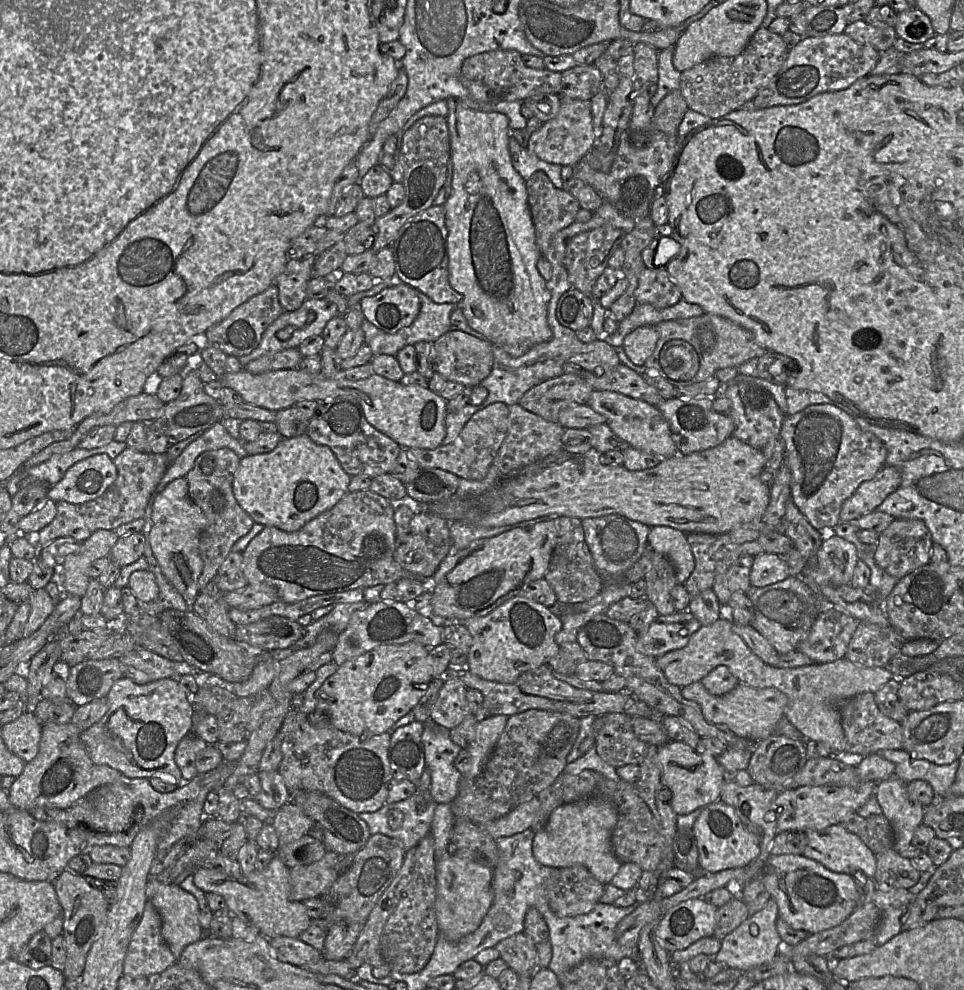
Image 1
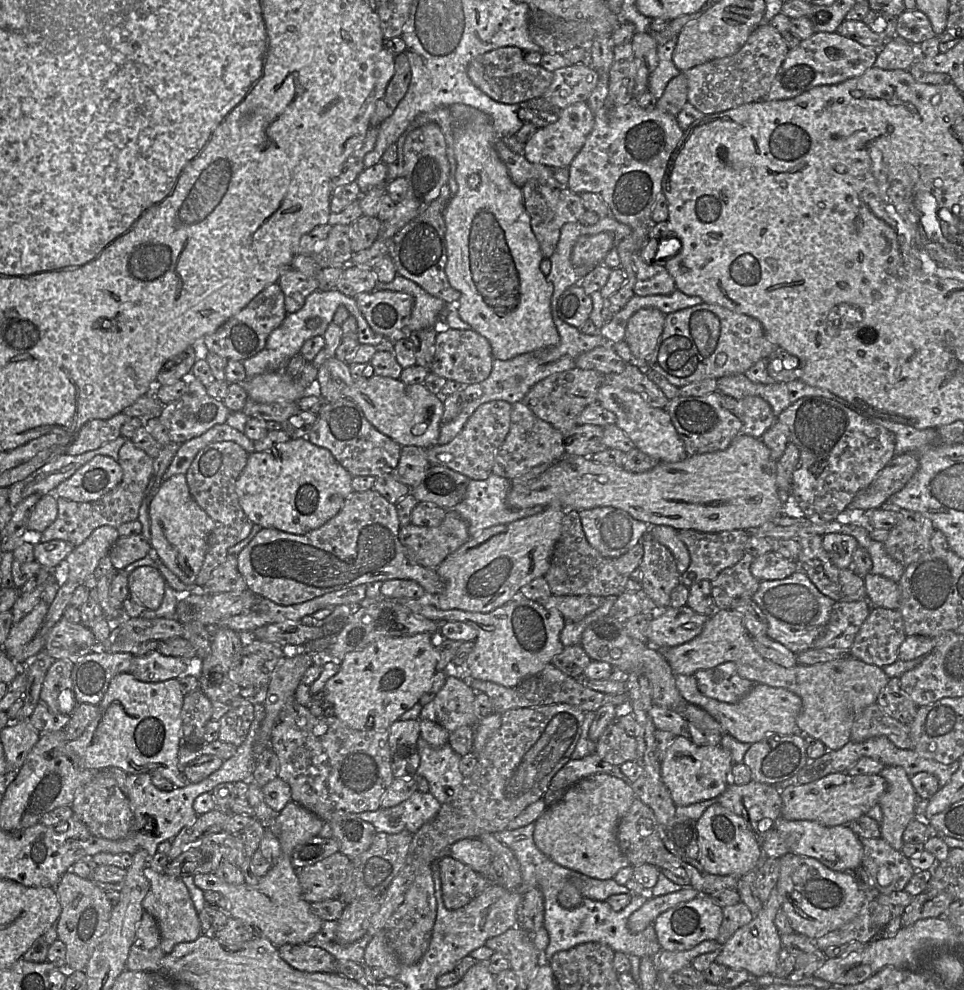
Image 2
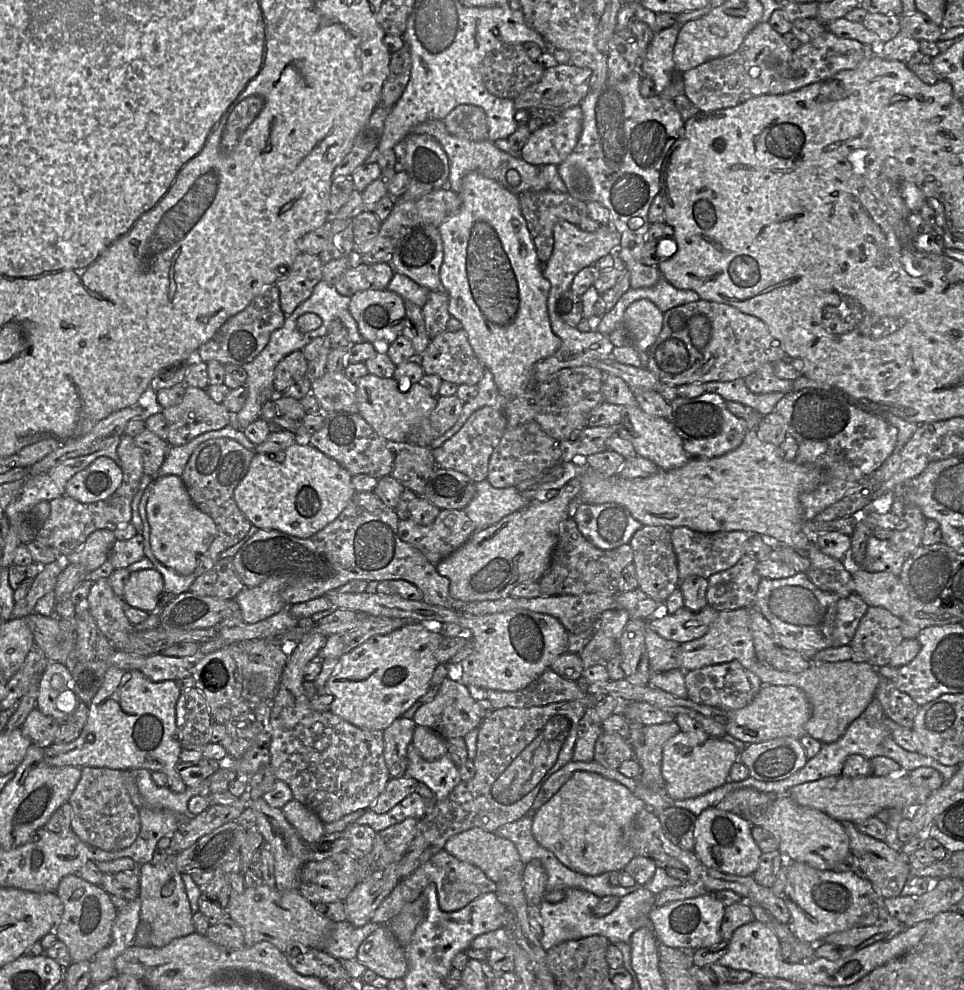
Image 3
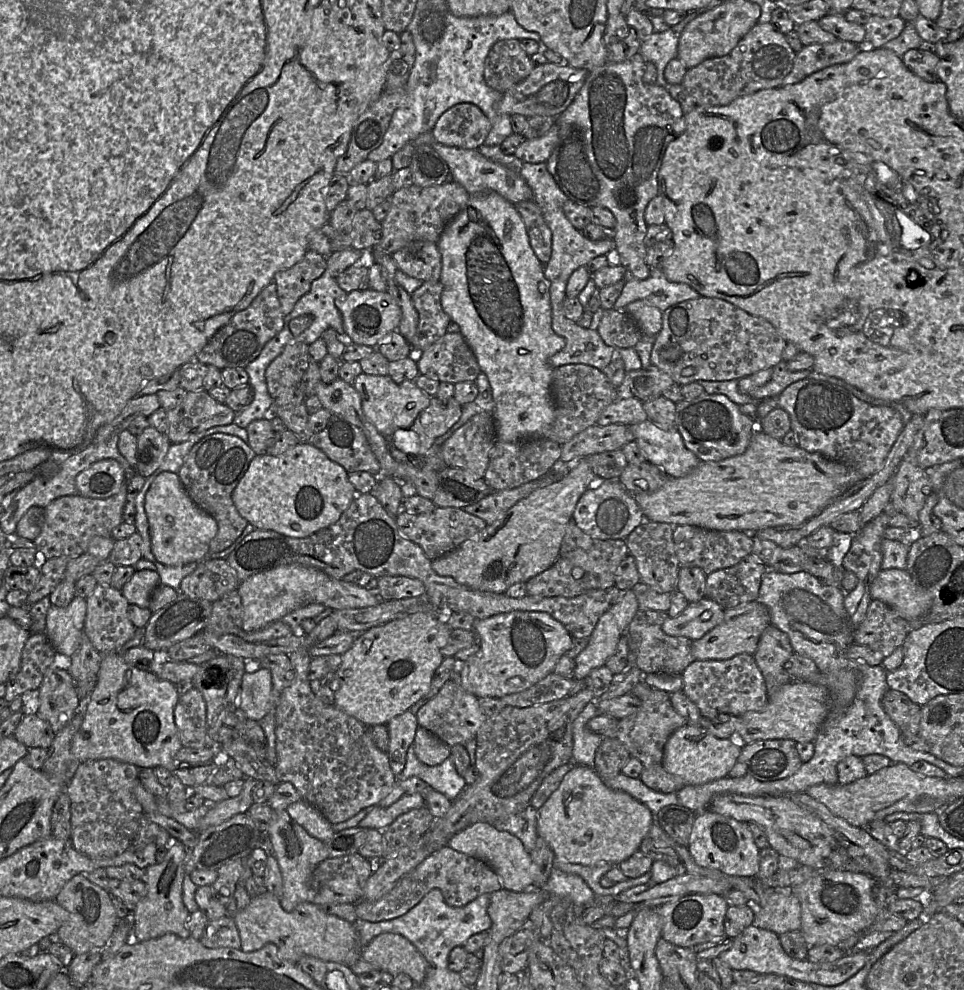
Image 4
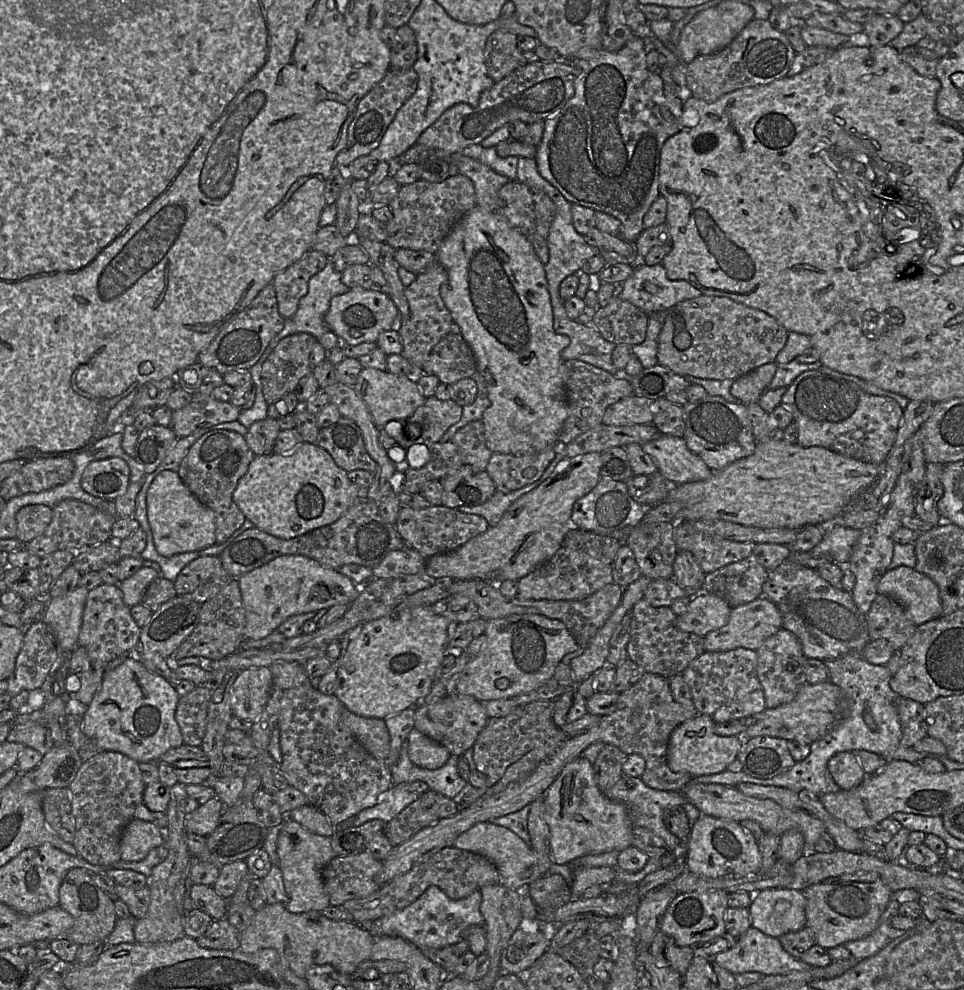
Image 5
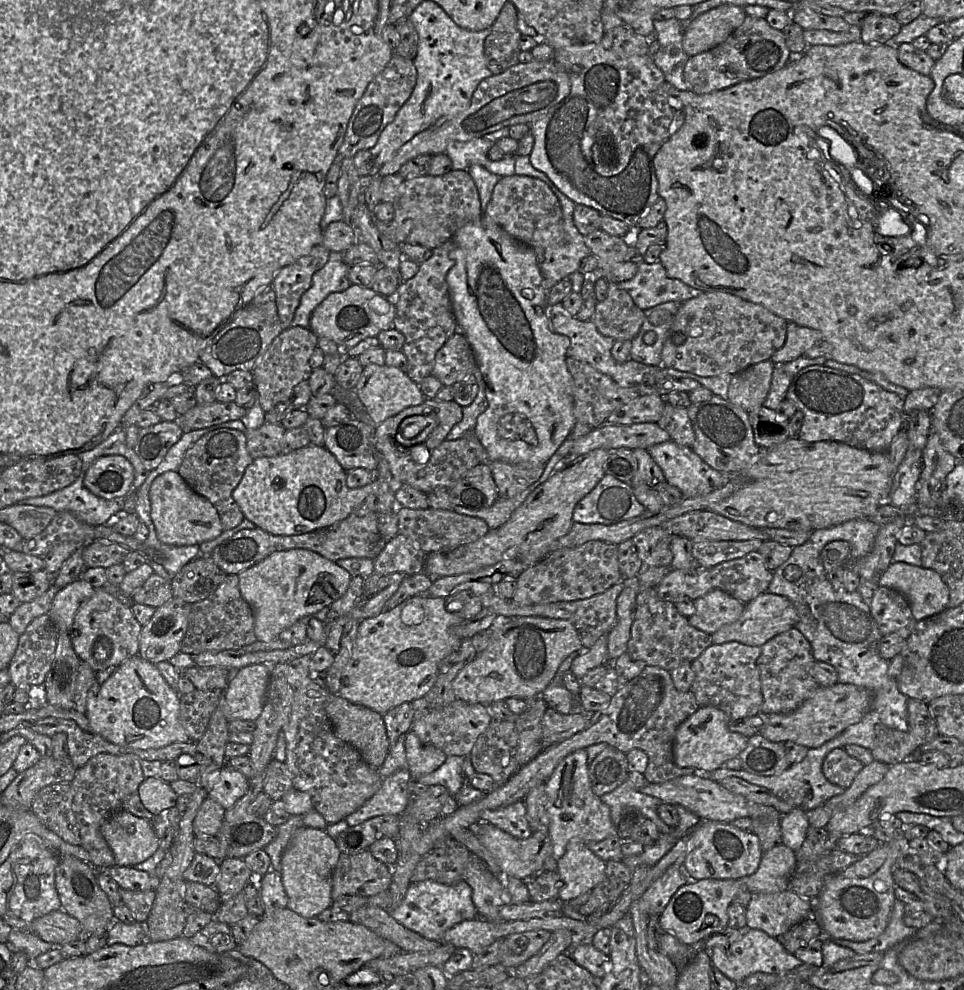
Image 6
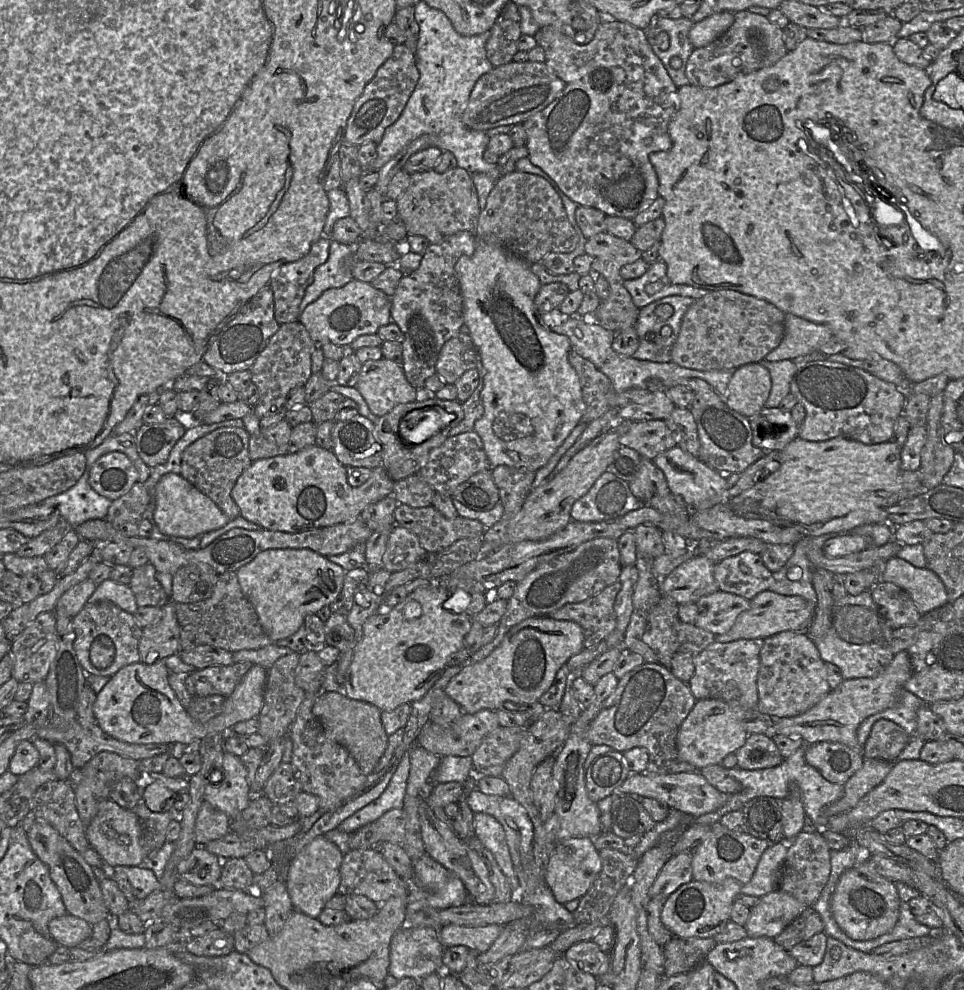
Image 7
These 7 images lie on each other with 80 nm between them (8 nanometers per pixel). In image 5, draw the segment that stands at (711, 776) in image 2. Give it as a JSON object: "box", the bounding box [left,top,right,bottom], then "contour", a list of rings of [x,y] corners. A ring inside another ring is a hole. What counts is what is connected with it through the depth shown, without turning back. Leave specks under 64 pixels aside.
{"box":[667,714,744,777],"contour":[[[697,714],[673,730],[667,753],[667,763],[673,772],[686,772],[693,777],[717,774],[727,770],[728,765],[737,759],[744,737],[719,736],[714,726],[715,722],[710,716]]]}

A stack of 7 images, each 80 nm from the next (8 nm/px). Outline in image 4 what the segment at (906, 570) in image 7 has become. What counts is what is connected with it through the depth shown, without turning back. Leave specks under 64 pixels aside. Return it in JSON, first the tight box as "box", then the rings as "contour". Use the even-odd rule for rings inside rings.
{"box":[870,569,932,622],"contour":[[[905,569],[881,570],[870,586],[872,599],[880,600],[908,622],[925,616],[932,599],[920,589]]]}

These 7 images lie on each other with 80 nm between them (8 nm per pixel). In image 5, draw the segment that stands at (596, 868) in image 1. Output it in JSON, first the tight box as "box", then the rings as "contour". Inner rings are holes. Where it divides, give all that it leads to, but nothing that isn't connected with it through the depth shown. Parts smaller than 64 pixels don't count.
{"box":[543,756,632,865],"contour":[[[579,756],[564,766],[543,795],[545,821],[551,833],[552,859],[566,865],[576,859],[604,852],[622,852],[632,845],[632,823],[623,803],[608,799],[595,781],[593,765]]]}

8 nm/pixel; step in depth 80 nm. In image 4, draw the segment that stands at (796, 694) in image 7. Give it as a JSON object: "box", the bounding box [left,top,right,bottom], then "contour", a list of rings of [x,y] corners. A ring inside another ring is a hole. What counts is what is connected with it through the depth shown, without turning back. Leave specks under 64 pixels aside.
{"box":[754,624,794,697],"contour":[[[772,624],[763,631],[754,653],[754,660],[765,680],[768,697],[770,691],[794,681],[784,668],[784,664],[793,653],[785,632]]]}

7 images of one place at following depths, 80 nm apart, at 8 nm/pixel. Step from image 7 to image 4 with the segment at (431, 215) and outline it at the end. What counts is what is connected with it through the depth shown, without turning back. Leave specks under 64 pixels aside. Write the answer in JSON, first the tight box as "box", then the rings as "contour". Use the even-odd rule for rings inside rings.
{"box":[371,180,470,255],"contour":[[[454,180],[429,187],[411,185],[395,191],[389,199],[389,212],[381,222],[382,238],[371,252],[373,255],[392,255],[414,241],[438,243],[446,226],[467,205],[470,197],[468,191]]]}

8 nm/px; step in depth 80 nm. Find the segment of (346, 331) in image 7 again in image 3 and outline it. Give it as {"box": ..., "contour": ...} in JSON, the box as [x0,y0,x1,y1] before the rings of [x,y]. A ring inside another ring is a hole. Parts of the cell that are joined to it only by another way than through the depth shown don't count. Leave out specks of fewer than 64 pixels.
{"box":[349,288,405,343],"contour":[[[369,288],[351,296],[349,312],[365,341],[391,343],[401,334],[405,320],[404,300],[395,292]]]}

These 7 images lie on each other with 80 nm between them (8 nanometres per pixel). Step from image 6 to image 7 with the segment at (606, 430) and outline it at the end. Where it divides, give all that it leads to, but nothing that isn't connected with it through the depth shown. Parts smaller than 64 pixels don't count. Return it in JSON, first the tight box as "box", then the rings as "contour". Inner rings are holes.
{"box":[619,420,677,460],"contour":[[[646,420],[633,422],[629,430],[619,437],[619,444],[637,451],[643,458],[653,460],[659,454],[677,446],[677,436],[665,420]]]}

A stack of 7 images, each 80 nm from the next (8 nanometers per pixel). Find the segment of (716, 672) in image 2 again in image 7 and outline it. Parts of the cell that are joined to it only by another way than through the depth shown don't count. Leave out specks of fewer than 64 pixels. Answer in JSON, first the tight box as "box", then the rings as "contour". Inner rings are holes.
{"box":[688,639,764,710],"contour":[[[740,639],[727,643],[714,641],[694,657],[695,673],[688,682],[696,700],[716,699],[729,706],[755,710],[758,704],[757,676],[764,639]]]}

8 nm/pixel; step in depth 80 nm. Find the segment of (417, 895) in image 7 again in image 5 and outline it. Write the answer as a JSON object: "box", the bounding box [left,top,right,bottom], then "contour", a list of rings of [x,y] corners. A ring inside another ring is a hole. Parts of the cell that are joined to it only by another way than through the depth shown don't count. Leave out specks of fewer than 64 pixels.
{"box":[364,885,484,949],"contour":[[[432,885],[409,906],[389,916],[374,920],[364,929],[374,938],[397,936],[404,938],[419,949],[439,949],[460,942],[468,927],[484,925],[484,917],[480,911],[481,901],[482,895],[479,890],[463,899],[452,900],[439,887]]]}

